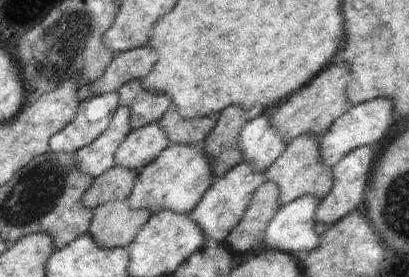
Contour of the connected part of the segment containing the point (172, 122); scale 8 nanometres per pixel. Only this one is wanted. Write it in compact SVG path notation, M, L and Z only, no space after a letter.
M171 107L163 114L159 125L166 130L171 144L194 144L203 142L215 127L218 115L184 118L179 115L178 107Z

